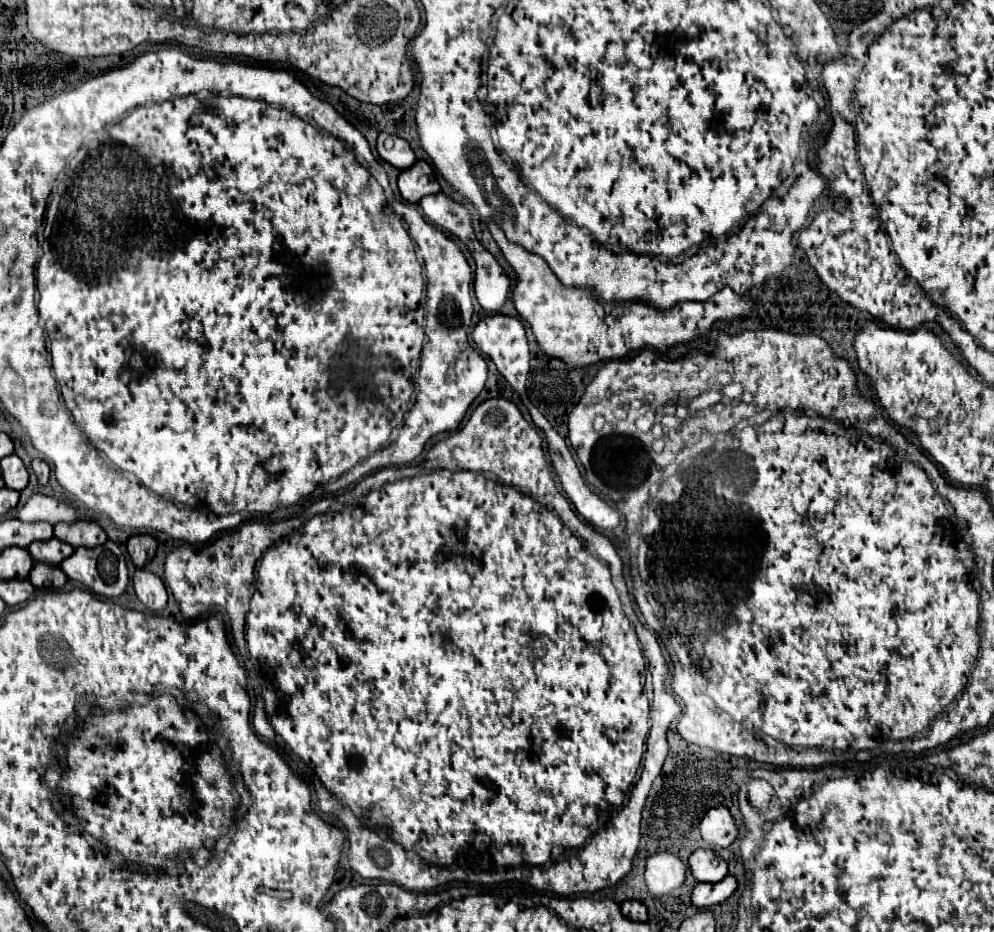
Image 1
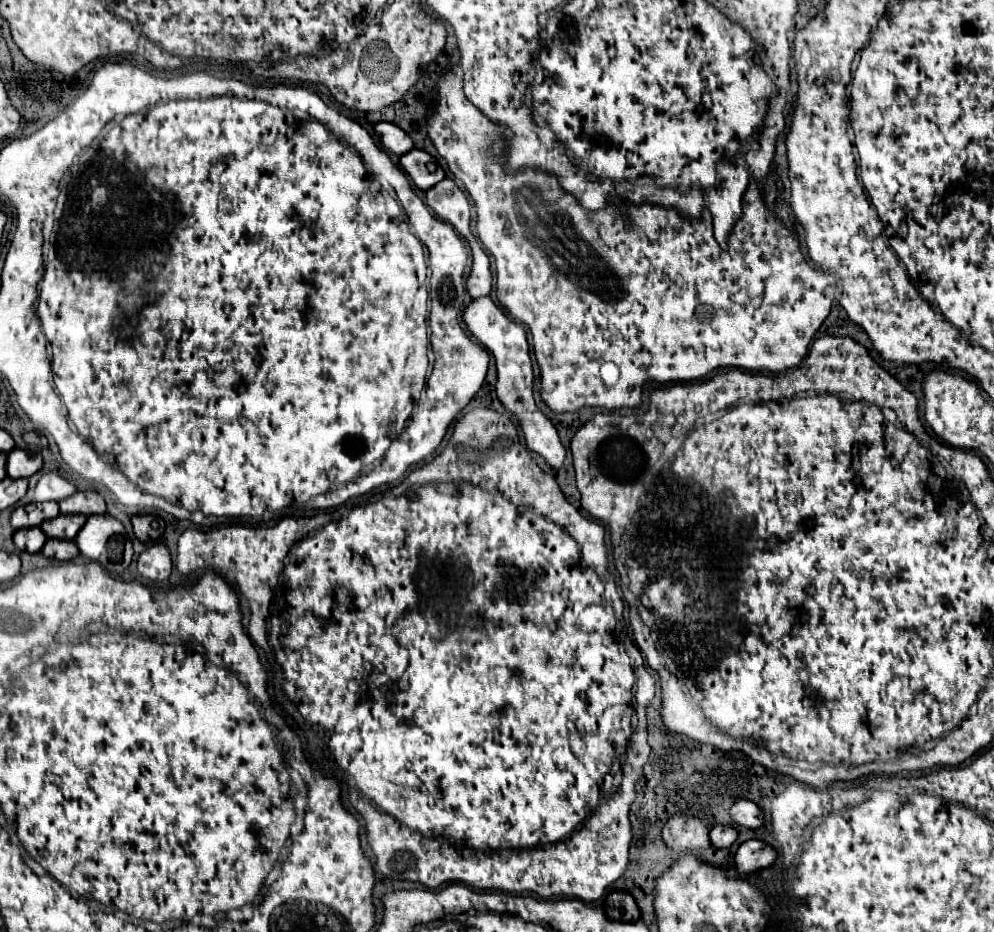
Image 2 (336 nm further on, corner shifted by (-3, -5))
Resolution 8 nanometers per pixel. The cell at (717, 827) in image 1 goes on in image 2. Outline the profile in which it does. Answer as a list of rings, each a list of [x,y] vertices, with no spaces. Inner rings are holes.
[[[739,800],[737,804],[733,804],[731,818],[737,826],[747,826],[747,828],[753,828],[753,830],[763,824],[761,808],[751,800]]]

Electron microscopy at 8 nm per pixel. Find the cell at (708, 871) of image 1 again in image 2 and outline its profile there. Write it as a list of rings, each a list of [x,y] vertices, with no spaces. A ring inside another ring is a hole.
[[[713,826],[711,828],[711,844],[715,848],[727,848],[735,842],[737,830],[733,826]]]

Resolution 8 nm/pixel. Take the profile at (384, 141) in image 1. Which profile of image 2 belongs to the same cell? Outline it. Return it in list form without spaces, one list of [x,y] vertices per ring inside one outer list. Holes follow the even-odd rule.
[[[379,122],[375,126],[375,134],[379,138],[379,142],[393,154],[403,156],[409,150],[413,150],[413,140],[407,136],[405,130],[401,130],[397,124],[391,122]]]

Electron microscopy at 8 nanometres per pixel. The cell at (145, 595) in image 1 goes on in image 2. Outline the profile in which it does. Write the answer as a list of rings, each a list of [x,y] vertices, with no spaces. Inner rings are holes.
[[[155,544],[151,548],[147,548],[137,562],[139,574],[149,578],[149,580],[167,580],[171,574],[171,554],[167,550],[167,546]]]

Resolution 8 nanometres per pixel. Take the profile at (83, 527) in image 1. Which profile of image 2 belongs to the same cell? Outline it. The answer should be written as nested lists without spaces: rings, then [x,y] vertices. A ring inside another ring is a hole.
[[[77,492],[65,500],[59,502],[59,508],[63,514],[105,514],[105,500],[97,492]]]

